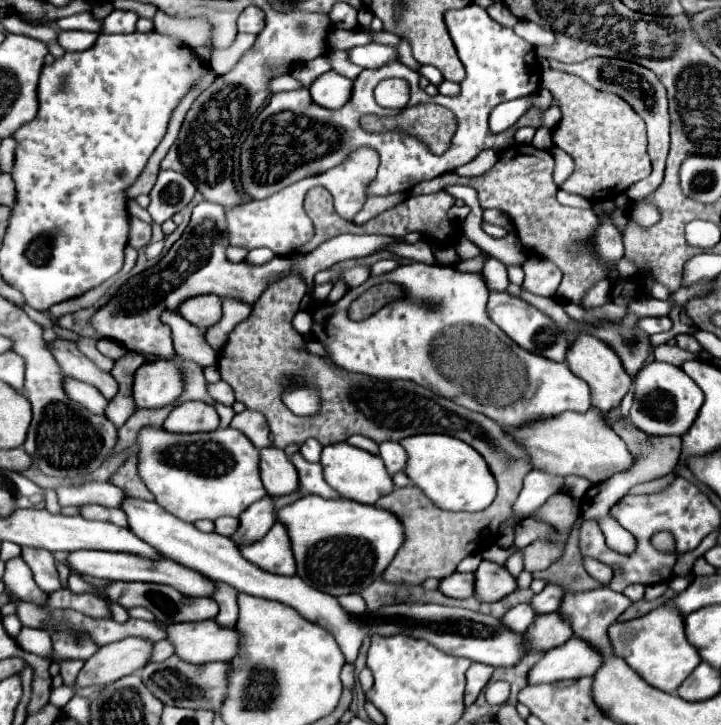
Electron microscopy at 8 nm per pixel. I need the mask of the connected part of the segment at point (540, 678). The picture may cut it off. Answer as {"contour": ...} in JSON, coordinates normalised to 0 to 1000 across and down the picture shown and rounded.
{"contour":[[[792,880],[774,891],[774,894],[766,894],[732,930],[732,941],[735,943],[749,943],[749,941],[768,941],[768,938],[785,938],[804,935],[809,932],[822,932],[829,921],[835,917],[835,903],[821,892],[817,887],[809,881]]]}

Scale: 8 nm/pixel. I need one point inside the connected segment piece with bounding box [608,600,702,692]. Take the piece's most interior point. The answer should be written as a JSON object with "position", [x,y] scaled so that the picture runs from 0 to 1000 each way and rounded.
{"position":[910,891]}

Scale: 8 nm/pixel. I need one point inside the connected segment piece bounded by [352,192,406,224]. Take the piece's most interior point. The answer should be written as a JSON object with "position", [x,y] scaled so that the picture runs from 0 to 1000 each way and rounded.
{"position":[520,283]}

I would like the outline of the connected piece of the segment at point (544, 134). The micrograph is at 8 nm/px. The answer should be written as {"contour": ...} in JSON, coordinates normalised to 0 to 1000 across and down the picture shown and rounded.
{"contour":[[[755,174],[746,177],[743,185],[741,185],[741,193],[738,193],[738,201],[763,207],[763,177],[755,177]]]}

